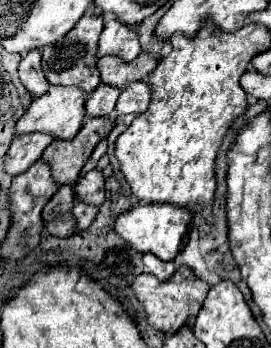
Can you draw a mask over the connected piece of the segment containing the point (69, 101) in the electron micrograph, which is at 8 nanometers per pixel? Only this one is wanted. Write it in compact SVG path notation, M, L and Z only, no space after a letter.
M50 86L48 92L36 100L32 100L30 108L24 112L24 116L16 124L16 134L28 134L28 132L50 132L54 138L70 140L76 136L76 132L84 124L84 104L88 100L88 94L78 86Z

